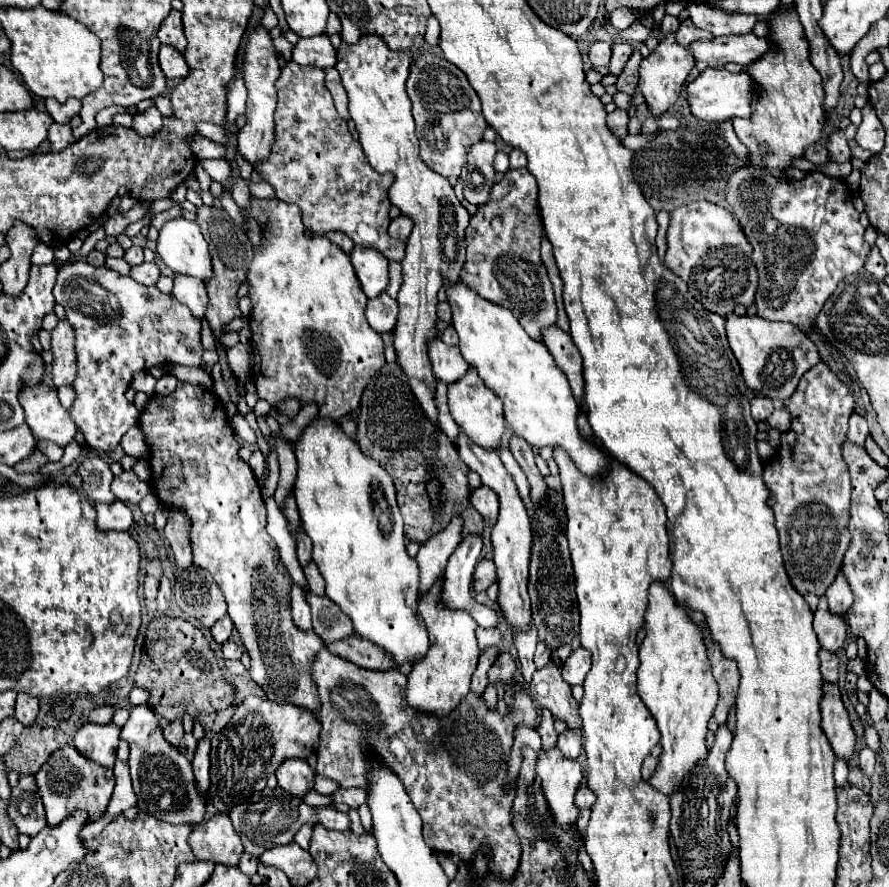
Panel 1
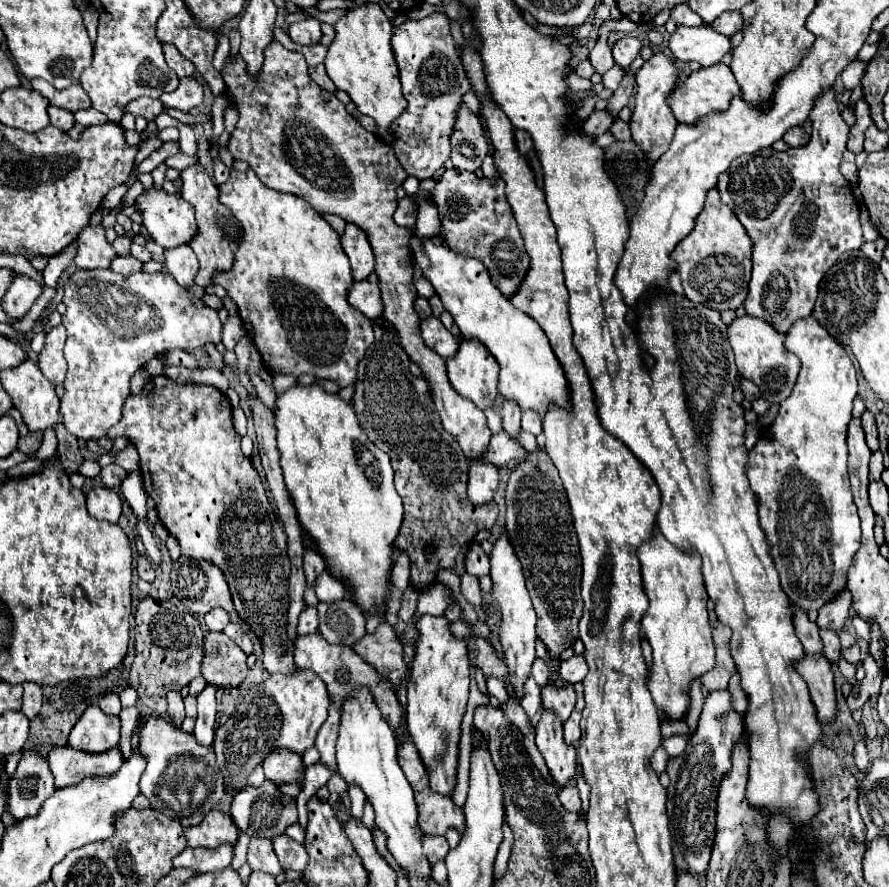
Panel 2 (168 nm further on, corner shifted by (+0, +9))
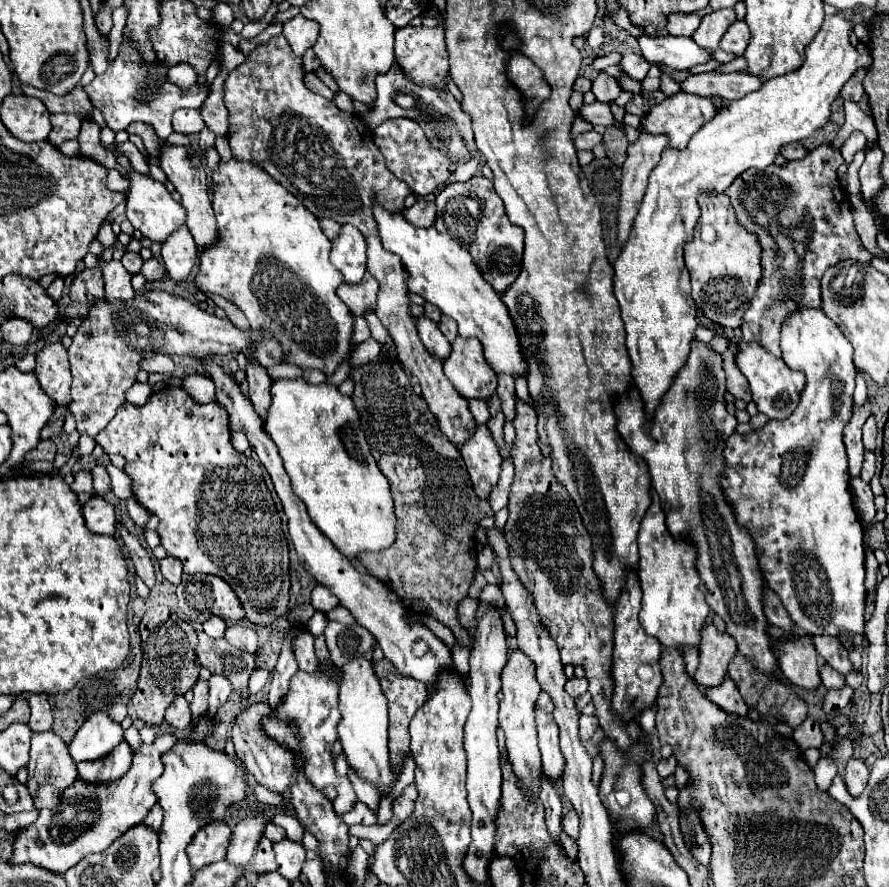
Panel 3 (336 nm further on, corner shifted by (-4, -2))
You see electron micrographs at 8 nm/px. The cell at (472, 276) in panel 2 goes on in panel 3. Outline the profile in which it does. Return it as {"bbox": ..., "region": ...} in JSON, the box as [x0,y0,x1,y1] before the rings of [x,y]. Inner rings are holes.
{"bbox":[375,203,527,377],"region":[[[375,203],[375,221],[379,227],[381,243],[387,251],[401,257],[407,271],[407,289],[421,295],[425,301],[441,309],[443,315],[451,317],[459,325],[461,337],[477,337],[483,345],[483,355],[495,373],[507,373],[511,377],[527,375],[527,365],[521,357],[519,337],[513,329],[513,321],[507,313],[501,297],[485,283],[481,271],[477,269],[473,257],[449,235],[439,233],[435,227],[417,229],[403,219],[403,211],[391,213]]]}

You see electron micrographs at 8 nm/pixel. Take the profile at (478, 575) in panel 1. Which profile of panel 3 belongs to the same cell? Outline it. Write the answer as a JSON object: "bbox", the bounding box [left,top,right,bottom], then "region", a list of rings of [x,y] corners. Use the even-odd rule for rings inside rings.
{"bbox":[457,597,477,629],"region":[[[469,597],[461,599],[461,603],[457,607],[457,615],[459,615],[459,623],[465,629],[469,629],[471,623],[475,621],[475,613],[477,613],[477,601],[475,599],[469,599]]]}

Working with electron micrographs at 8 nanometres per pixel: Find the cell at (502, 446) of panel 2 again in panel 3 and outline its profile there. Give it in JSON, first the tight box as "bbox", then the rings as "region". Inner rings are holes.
{"bbox":[487,411,505,447],"region":[[[499,411],[497,415],[493,415],[493,417],[487,421],[487,425],[489,425],[491,431],[493,431],[495,443],[497,443],[499,447],[503,447],[503,423],[505,423],[505,415],[503,415],[503,411]]]}

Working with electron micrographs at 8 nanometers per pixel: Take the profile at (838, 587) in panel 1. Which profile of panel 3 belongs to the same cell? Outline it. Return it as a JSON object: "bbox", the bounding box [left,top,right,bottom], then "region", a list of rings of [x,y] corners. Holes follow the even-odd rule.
{"bbox":[813,637,851,675],"region":[[[813,637],[813,643],[815,643],[817,653],[821,653],[825,663],[831,665],[835,671],[839,671],[843,675],[851,671],[847,649],[839,643],[839,639],[835,639],[835,637]]]}

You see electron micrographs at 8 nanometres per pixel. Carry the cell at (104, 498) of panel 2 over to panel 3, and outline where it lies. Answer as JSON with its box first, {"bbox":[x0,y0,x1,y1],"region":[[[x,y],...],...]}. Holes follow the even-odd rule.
{"bbox":[81,497,115,535],"region":[[[91,497],[87,503],[81,505],[81,513],[85,517],[87,527],[93,533],[101,535],[115,535],[115,509],[113,505],[105,503],[101,497]]]}

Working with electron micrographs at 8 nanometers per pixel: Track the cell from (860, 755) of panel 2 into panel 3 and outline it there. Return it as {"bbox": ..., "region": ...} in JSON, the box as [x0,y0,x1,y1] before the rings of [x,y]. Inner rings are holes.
{"bbox":[845,759,869,797],"region":[[[849,759],[845,765],[845,785],[851,797],[859,797],[867,785],[869,769],[861,759]]]}

